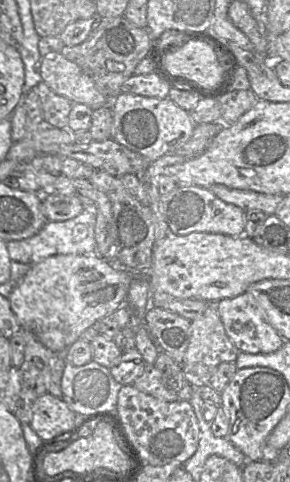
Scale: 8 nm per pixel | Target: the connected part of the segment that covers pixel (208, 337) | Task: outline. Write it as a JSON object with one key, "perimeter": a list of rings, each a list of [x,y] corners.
{"perimeter":[[[208,303],[210,307],[204,314],[191,323],[191,338],[188,349],[181,363],[183,374],[192,387],[209,386],[211,377],[222,363],[235,362],[241,353],[228,338],[219,317],[216,303]]]}

